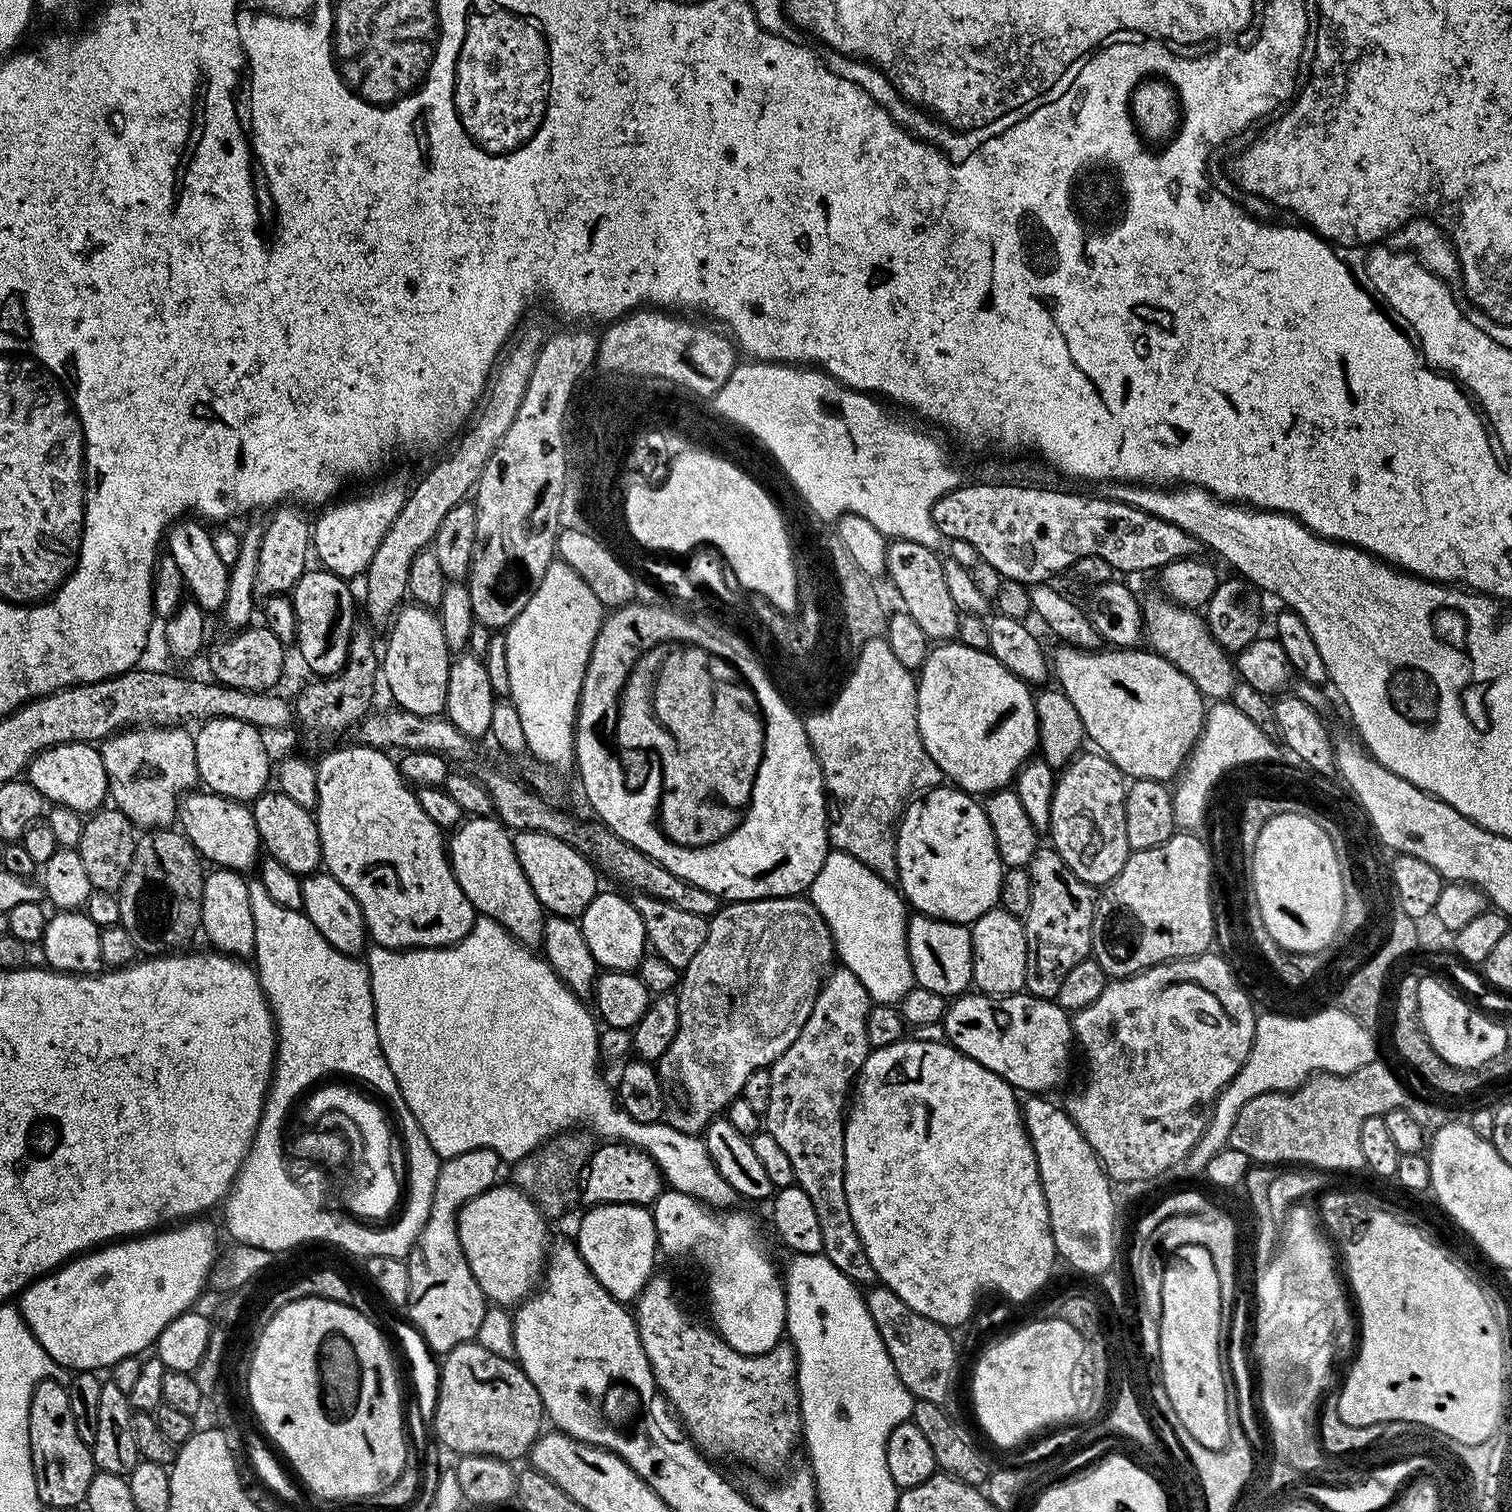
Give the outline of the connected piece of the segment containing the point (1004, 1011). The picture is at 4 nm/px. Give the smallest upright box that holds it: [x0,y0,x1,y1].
[942,994,1074,1094]

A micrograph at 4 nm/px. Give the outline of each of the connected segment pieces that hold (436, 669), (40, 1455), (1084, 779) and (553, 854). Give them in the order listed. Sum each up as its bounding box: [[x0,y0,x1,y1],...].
[[382,606,450,716],[28,1378,98,1508],[1050,751,1130,886],[512,831,598,918]]

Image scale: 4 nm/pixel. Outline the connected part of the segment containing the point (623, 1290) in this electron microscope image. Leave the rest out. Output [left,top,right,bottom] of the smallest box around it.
[578,1204,658,1302]

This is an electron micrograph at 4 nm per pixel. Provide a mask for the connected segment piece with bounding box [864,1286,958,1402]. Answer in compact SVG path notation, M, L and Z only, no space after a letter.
M872 1287L876 1288L866 1292L864 1304L892 1359L898 1378L916 1400L944 1402L948 1387L952 1384L952 1371L956 1368L958 1354L957 1346L950 1340L948 1328L910 1310L910 1306L906 1306L906 1302L899 1300L888 1288Z

